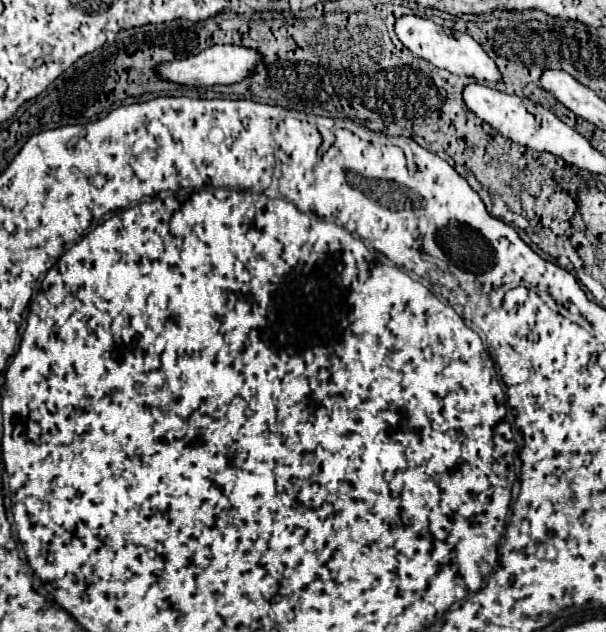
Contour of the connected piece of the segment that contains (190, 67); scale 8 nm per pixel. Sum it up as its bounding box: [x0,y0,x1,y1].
[153,45,261,87]

